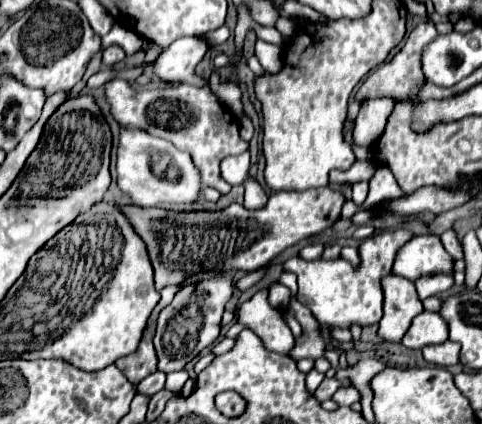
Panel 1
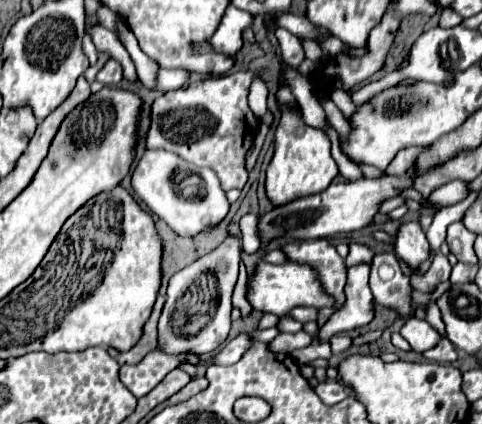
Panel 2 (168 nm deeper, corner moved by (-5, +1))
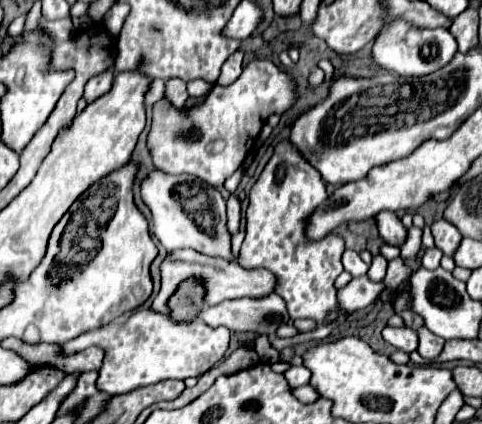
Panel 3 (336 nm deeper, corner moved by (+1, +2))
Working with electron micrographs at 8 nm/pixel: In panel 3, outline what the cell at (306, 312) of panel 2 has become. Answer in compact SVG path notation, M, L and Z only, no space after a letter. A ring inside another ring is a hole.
M276 293L262 299L232 299L206 307L200 319L212 327L228 327L230 331L250 331L258 335L274 335L278 325L288 323L288 311Z

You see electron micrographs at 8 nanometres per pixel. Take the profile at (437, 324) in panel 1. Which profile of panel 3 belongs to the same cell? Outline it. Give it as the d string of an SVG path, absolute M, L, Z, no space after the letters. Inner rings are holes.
M386 327L382 331L382 337L386 343L390 343L396 349L406 351L406 353L410 353L418 347L418 335L410 327Z

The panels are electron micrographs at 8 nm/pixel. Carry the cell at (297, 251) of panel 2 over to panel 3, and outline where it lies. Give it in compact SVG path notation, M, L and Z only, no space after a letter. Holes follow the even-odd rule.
M290 139L278 143L278 147L274 149L274 155L270 157L270 161L266 163L264 171L260 173L256 185L250 191L250 205L246 209L246 237L240 249L240 265L246 269L254 269L254 267L264 267L270 269L276 277L278 277L278 285L276 285L276 293L280 297L284 297L284 301L288 303L288 313L292 319L314 319L318 323L316 329L298 333L290 339L274 338L271 341L273 347L278 351L284 347L294 347L300 343L310 343L310 341L324 341L332 335L332 331L336 327L342 325L342 319L338 319L336 323L326 323L328 315L332 311L338 309L338 297L336 297L336 289L334 289L334 281L336 277L344 271L340 257L344 251L344 241L338 235L326 235L320 241L308 241L304 237L304 221L306 217L328 197L328 193L324 191L324 181L322 177L318 177L318 169L314 169L306 157L302 157L292 145Z

